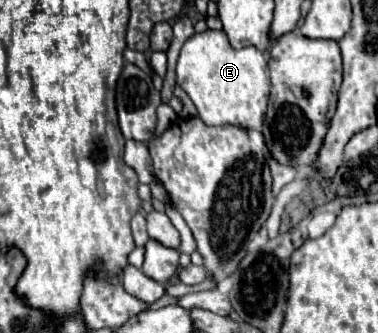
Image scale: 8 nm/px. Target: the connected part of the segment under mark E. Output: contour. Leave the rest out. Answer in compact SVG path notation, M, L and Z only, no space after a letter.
M204 30L190 36L178 58L176 82L194 102L198 116L210 126L238 124L242 128L260 128L266 114L270 80L266 72L266 56L254 46L234 50L222 30Z

